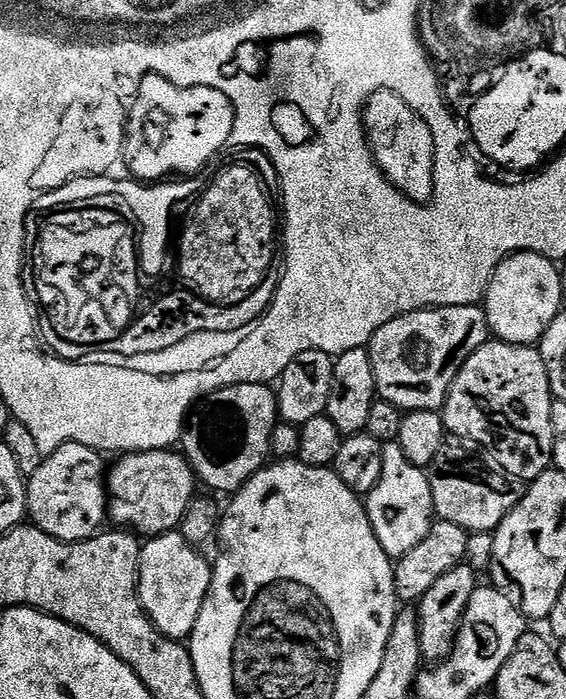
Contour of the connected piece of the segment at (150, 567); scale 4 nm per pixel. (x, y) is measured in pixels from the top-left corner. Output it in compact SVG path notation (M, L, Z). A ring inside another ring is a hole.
M179 531L163 532L160 536L145 539L140 549L140 605L144 607L152 625L172 640L184 642L191 637L212 585L213 565L200 552L203 551L197 545L186 542Z

